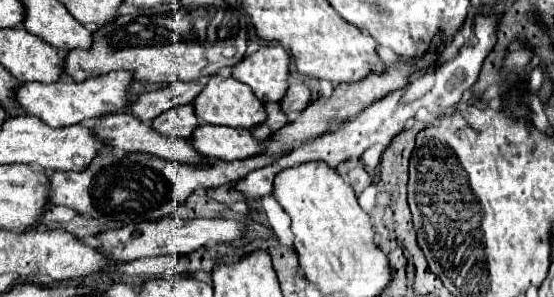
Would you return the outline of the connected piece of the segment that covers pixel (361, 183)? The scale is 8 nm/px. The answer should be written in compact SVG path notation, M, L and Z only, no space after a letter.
M356 167L348 173L348 183L352 185L354 193L360 195L368 185L372 185L372 177L368 175L368 171L364 167Z

